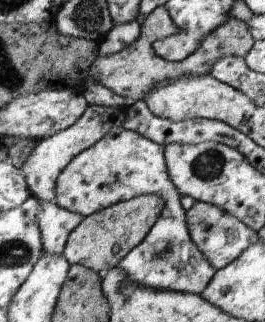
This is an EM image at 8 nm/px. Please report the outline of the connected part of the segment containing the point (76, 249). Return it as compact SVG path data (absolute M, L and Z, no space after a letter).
M145 194L95 212L85 217L71 232L64 249L64 256L71 265L85 266L103 275L116 268L129 252L141 244L149 230L159 220L163 208L165 202L161 196Z

